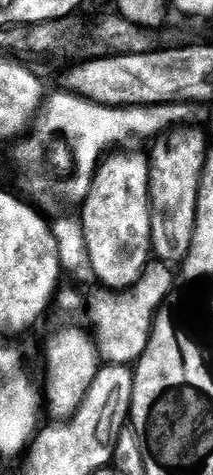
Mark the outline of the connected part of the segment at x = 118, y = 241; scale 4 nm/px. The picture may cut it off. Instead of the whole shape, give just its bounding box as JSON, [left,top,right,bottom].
[81,156,152,292]

